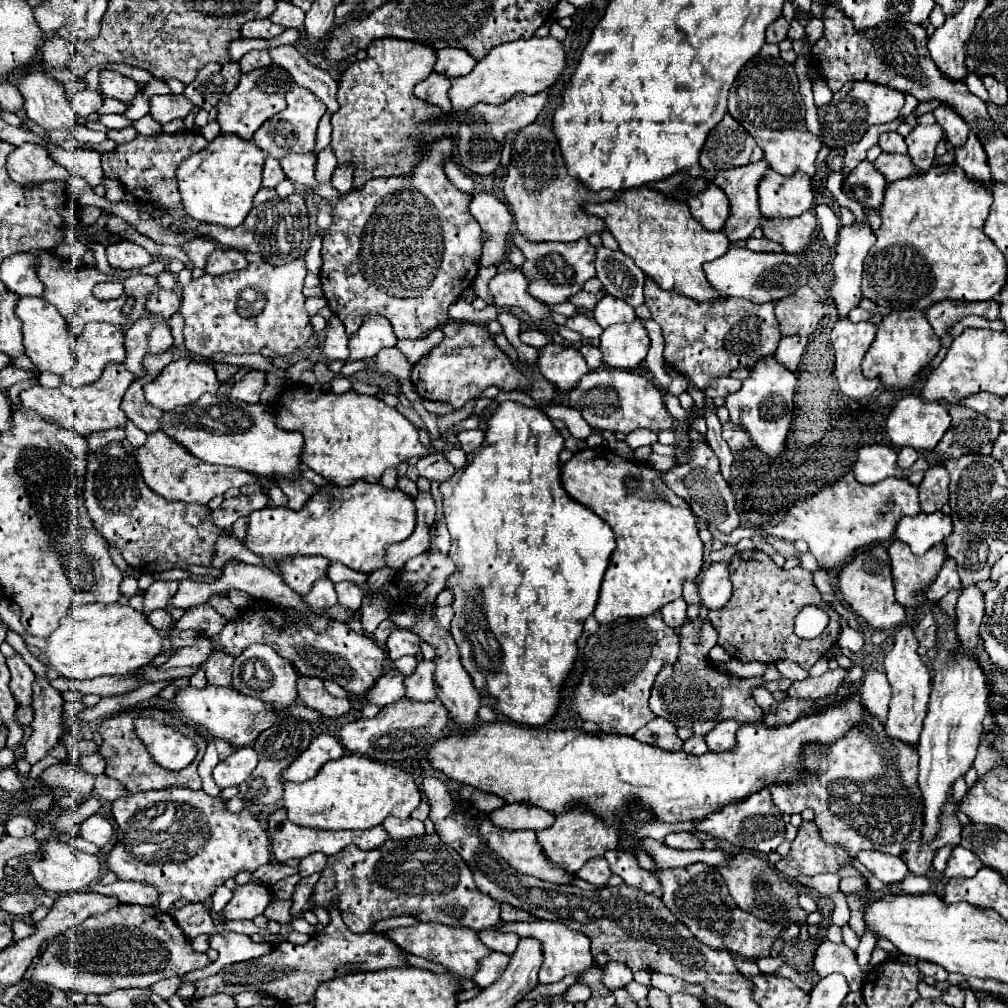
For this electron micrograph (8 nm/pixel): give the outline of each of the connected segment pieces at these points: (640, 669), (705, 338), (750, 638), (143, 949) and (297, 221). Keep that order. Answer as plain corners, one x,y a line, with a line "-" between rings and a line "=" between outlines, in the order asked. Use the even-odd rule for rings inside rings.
660,613
634,619
622,617
610,625
600,625
582,651
586,669
572,707
582,719
598,723
604,733
634,735
636,729
656,717
648,707
650,689
658,671
678,659
678,651
678,633
662,621
=
646,277
644,305
650,309
652,319
664,331
664,359
682,375
690,377
696,387
706,387
712,379
724,377
738,369
740,361
758,361
760,357
774,355
780,329
774,317
774,303
756,305
746,299
714,299
714,303
698,303
666,291
=
756,549
738,551
732,557
728,569
734,587
730,603
726,603
722,609
708,611
708,621
718,631
718,645
732,659
742,663
776,663
780,659
790,659
808,671
836,643
840,633
840,615
822,601
818,589
814,587
810,571
802,567
786,571
778,567
766,553
-
806,605
822,607
830,615
828,627
816,641
800,641
792,631
794,617
=
118,905
54,937
34,967
34,979
62,991
76,989
80,993
102,995
116,989
150,987
160,979
204,969
210,963
206,953
192,949
172,915
156,907
=
302,195
274,197
258,207
252,207
248,217
238,227
222,227
222,225
200,225
198,231
216,243
236,249
240,253
256,253
270,265
286,265
298,257
302,257
310,249
310,231
308,231
308,211

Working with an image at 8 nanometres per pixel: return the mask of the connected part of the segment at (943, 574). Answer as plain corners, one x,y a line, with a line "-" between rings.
946,559
946,563
942,565
942,571
938,573
938,577
936,577
936,581
930,585
930,589
926,591
926,597
928,597
928,601
932,601
932,603
936,603
936,601
940,601
948,591
952,591
952,589
962,589
962,583
960,583
960,579
958,579
958,571
956,571
956,563
954,563
954,559

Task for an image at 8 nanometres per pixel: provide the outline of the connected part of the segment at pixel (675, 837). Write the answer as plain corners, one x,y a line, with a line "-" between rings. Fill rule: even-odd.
670,833
666,835
664,843
672,849
702,849
702,841
692,833

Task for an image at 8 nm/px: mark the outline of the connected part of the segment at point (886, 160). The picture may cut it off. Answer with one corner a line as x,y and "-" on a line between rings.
880,153
880,157
874,161
874,167
892,183
898,179
906,179
906,177
914,177
920,175
922,171
918,171
912,165
912,159
908,155
890,155
890,153

